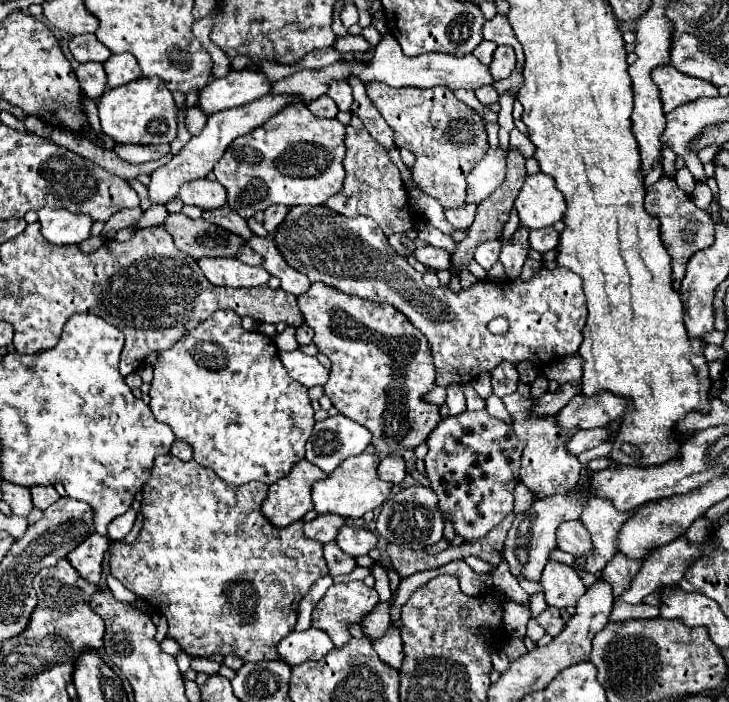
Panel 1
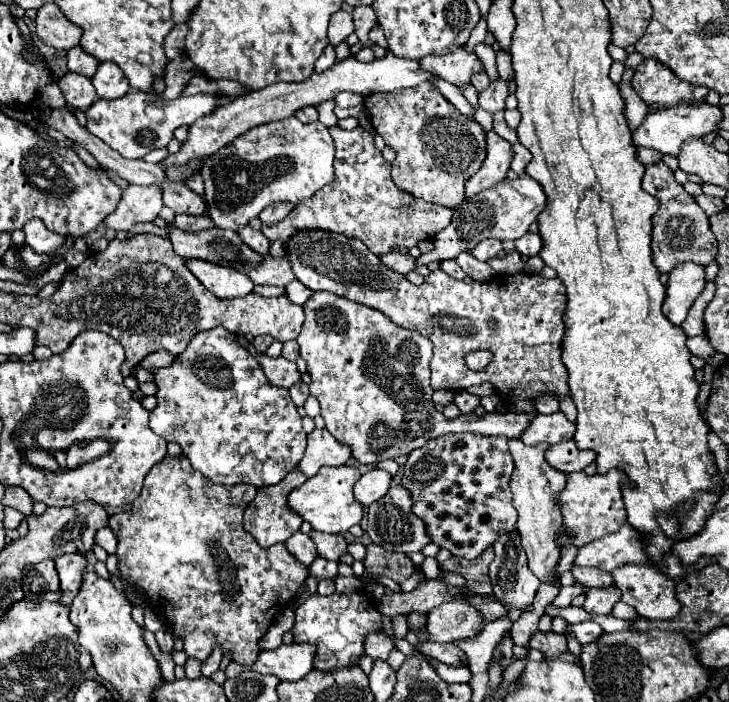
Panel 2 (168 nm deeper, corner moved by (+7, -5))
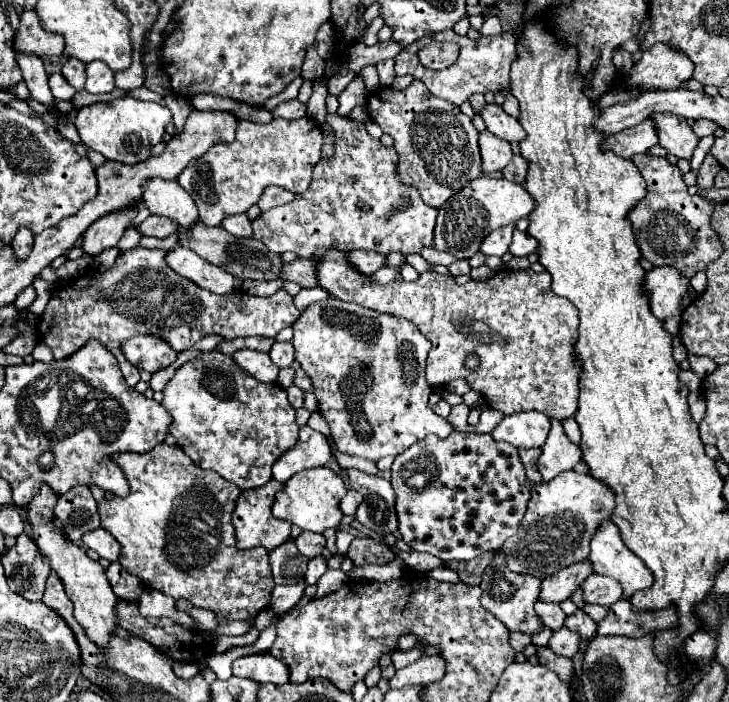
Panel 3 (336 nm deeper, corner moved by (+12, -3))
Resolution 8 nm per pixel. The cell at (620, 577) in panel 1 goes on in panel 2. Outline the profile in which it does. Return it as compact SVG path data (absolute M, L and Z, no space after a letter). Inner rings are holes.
M617 587L607 589L607 591L587 591L585 595L587 595L587 599L585 599L583 609L587 613L595 613L595 615L609 613L613 609L613 605L621 599L621 593Z

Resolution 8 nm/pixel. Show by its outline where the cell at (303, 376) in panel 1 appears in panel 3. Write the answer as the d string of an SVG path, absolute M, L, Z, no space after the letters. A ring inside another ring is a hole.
M240 349L232 357L238 363L238 367L248 371L258 381L276 383L280 369L272 363L268 353L260 353L260 351L252 351L252 349Z

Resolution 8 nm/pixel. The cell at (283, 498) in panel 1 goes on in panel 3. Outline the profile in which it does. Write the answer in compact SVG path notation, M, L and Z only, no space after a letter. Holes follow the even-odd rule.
M272 479L268 481L264 487L254 487L254 489L246 489L240 493L238 501L236 501L236 509L232 515L232 525L236 529L236 547L240 549L252 549L252 547L266 547L268 551L276 549L278 545L282 545L284 541L290 539L290 529L292 523L288 521L280 521L272 515L272 503L274 503L274 495L284 487L284 483Z

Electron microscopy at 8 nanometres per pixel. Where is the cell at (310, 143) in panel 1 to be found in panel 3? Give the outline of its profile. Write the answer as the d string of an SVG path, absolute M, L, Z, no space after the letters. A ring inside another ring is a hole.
M310 117L294 121L272 119L266 125L254 121L240 121L234 143L218 143L190 163L180 175L178 183L190 193L200 211L204 225L220 225L224 217L246 213L254 207L268 185L284 187L292 193L304 193L310 187L312 169L320 161L322 131Z

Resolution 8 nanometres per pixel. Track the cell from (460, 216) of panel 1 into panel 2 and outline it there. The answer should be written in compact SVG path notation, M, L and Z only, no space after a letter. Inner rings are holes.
M339 125L329 127L329 133L335 141L335 179L333 183L325 185L325 189L319 189L313 197L309 197L309 201L301 201L301 205L295 205L295 209L281 221L277 221L277 225L263 225L263 233L269 241L283 241L287 243L289 237L293 237L299 231L309 231L309 229L321 229L321 231L329 231L329 233L341 233L347 235L351 239L359 239L363 241L371 253L375 255L383 255L389 253L393 247L413 247L419 241L431 239L437 231L445 229L451 221L453 211L447 207L437 207L433 203L421 201L417 197L411 197L403 191L399 191L389 175L389 163L383 159L381 151L375 147L373 143L373 135L365 129L365 127L355 127L353 131L345 131Z

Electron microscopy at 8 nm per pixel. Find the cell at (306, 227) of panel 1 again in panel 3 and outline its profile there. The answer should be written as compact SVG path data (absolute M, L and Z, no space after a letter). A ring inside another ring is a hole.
M336 247L326 249L324 255L316 257L314 269L318 287L328 291L332 297L412 321L432 343L432 355L428 355L426 365L426 379L432 387L444 387L454 379L468 379L470 387L478 391L492 409L498 409L504 415L540 411L548 417L566 419L576 413L580 367L576 367L576 359L572 359L572 347L578 335L578 311L572 303L568 303L568 299L554 295L550 287L550 273L534 273L532 269L502 269L488 281L468 281L466 285L458 285L450 275L426 271L420 273L416 281L390 281L380 285L370 281L370 275L352 267L348 251ZM468 353L476 353L480 357L480 367L474 373L464 367Z

